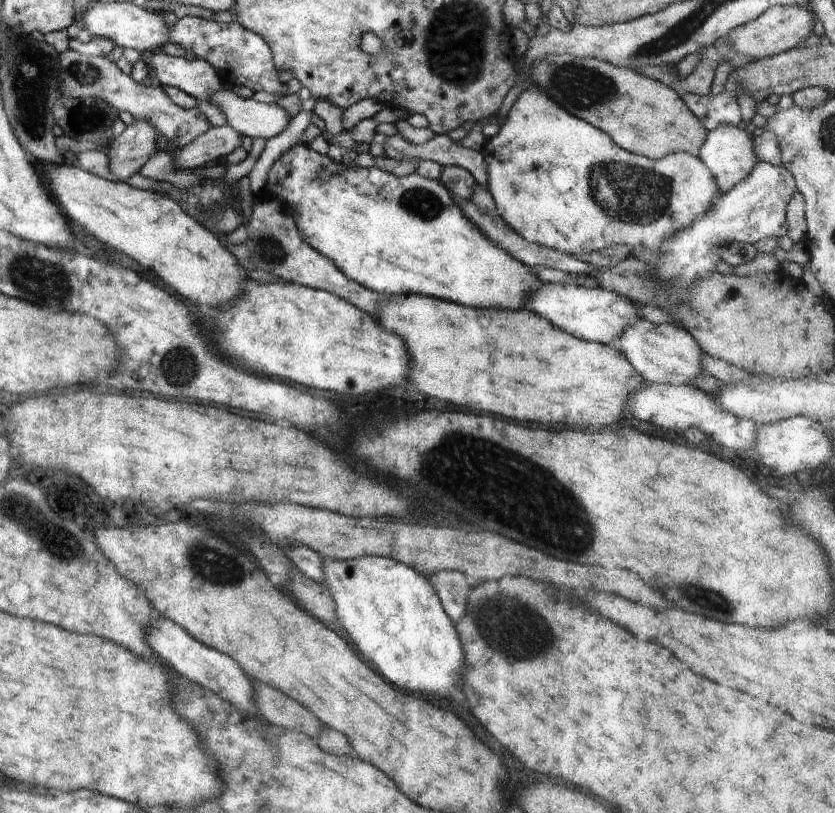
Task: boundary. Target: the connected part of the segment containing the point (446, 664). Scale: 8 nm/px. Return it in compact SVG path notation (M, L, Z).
M364 555L353 559L323 559L324 586L334 601L337 620L348 632L362 656L376 666L376 670L394 686L418 694L446 696L456 684L464 666L464 654L455 624L444 612L440 599L427 577L403 562Z

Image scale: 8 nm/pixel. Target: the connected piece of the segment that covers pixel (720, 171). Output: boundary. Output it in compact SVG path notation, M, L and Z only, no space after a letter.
M719 124L706 135L704 144L701 145L699 156L701 161L709 168L716 179L720 193L732 190L739 182L742 182L758 162L754 153L754 135L749 135L746 129L734 125Z

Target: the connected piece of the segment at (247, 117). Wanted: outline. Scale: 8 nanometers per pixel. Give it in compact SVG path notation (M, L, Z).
M220 90L214 93L208 101L217 104L225 114L227 124L235 128L241 135L250 138L272 138L286 129L290 117L276 103L261 103L253 99L239 97L232 90Z

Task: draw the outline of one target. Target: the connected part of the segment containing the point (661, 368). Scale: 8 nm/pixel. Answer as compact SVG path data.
M644 319L627 327L617 339L618 349L648 384L692 385L698 376L706 376L701 346L684 328L674 323L657 325Z

